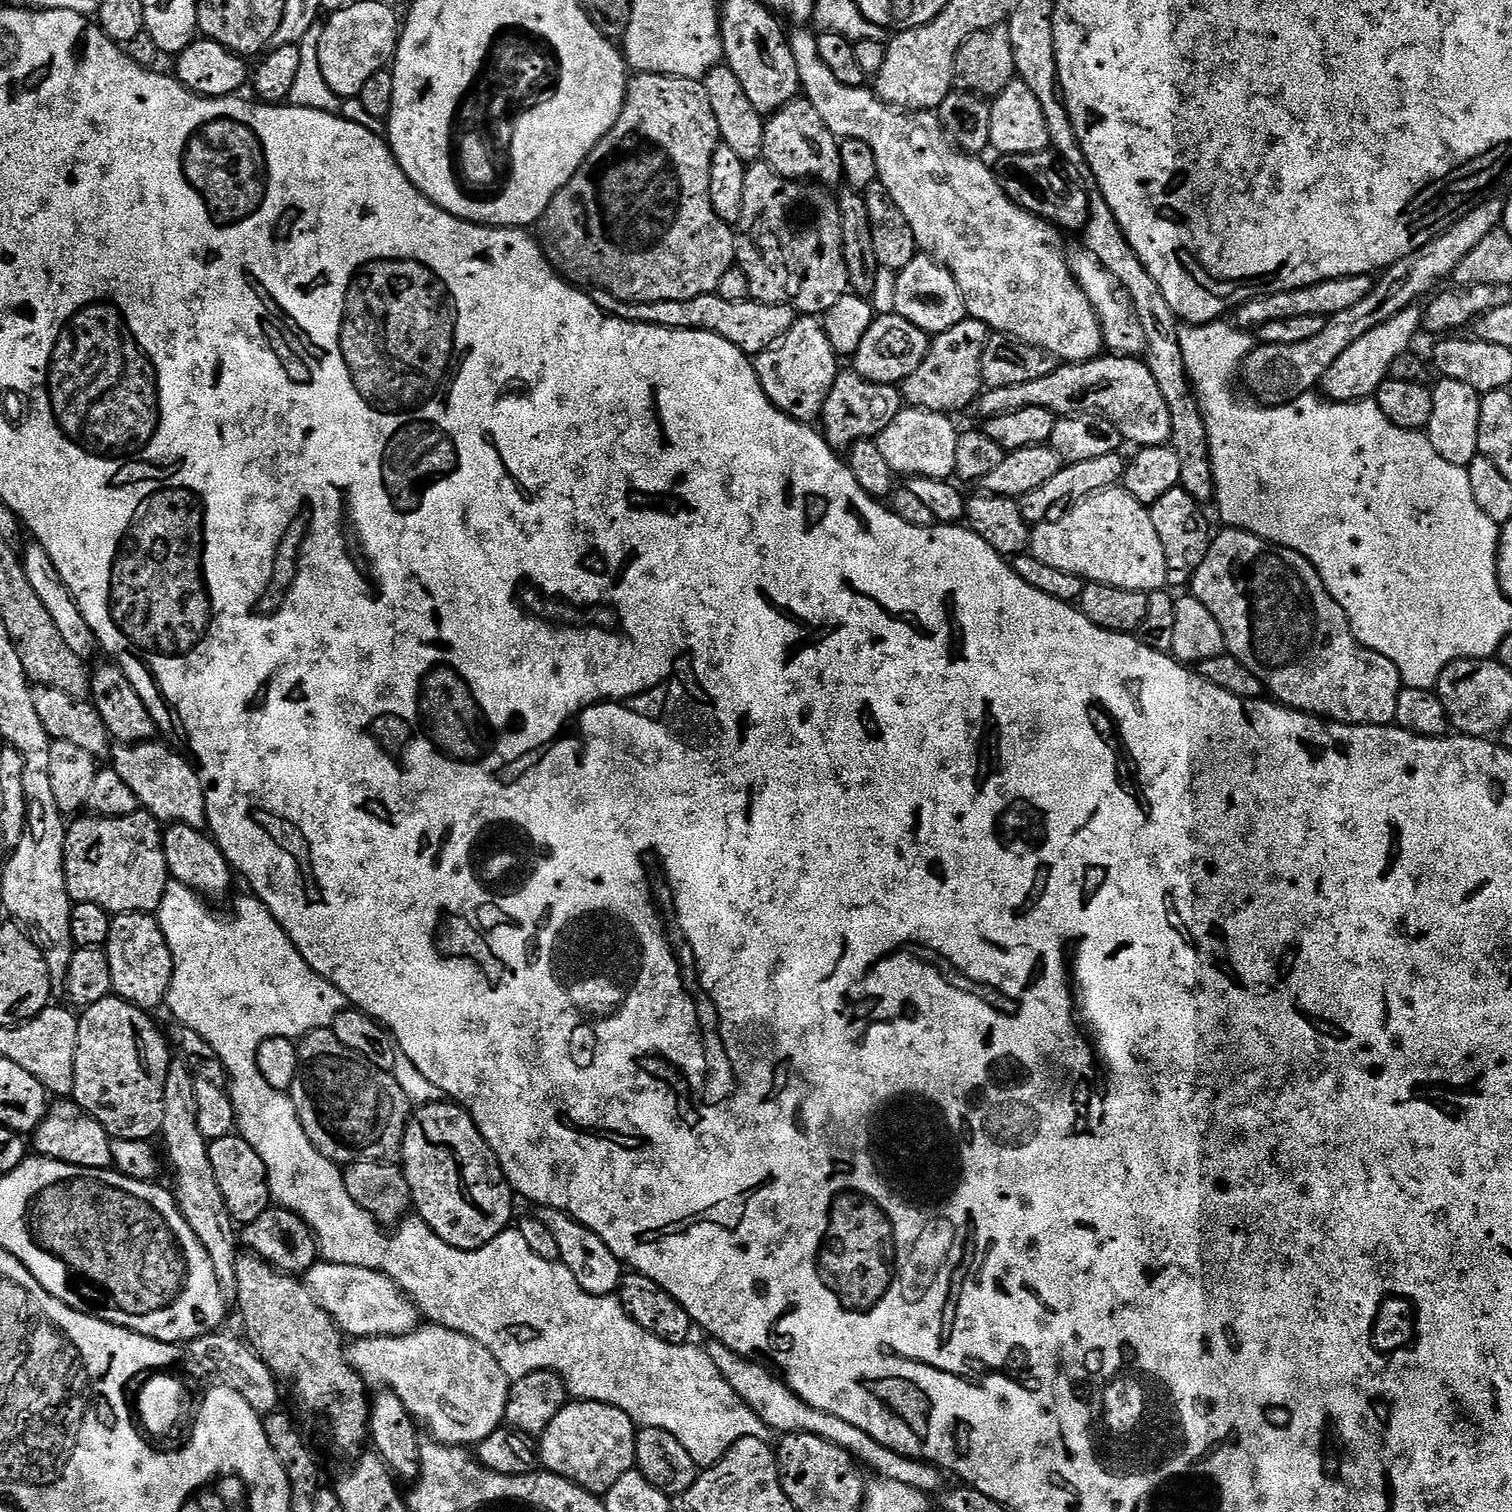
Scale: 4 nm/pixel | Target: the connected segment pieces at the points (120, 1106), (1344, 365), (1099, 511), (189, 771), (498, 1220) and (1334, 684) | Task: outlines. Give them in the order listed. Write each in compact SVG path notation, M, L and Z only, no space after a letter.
M115 994L94 1002L94 1006L83 1009L79 1017L78 1050L74 1062L74 1090L71 1099L88 1116L94 1117L109 1137L117 1140L146 1140L161 1135L164 1113L164 1091L168 1067L174 1063L169 1041L156 1029L149 1013L143 1008L126 1002Z
M1416 306L1402 310L1394 318L1382 322L1382 326L1374 326L1370 334L1362 334L1362 338L1351 344L1338 357L1338 362L1334 362L1334 366L1326 370L1318 385L1319 391L1334 404L1357 404L1359 400L1373 399L1382 382L1389 379L1390 366L1394 366L1398 357L1415 345L1412 343L1421 332L1422 312Z
M1122 486L1107 488L1080 504L1076 504L1062 518L1048 520L1032 528L1030 554L1054 570L1066 570L1066 574L1078 574L1093 584L1109 584L1135 592L1158 592L1168 584L1166 578L1166 554L1162 554L1162 542L1158 542L1158 530L1154 530L1151 511L1138 498L1134 498Z
M160 742L120 746L117 749L114 761L116 772L122 774L122 782L126 782L130 790L134 790L143 811L151 812L161 822L175 822L198 829L205 827L200 774L187 759L184 761L178 753L163 748Z
M441 1102L417 1107L411 1113L404 1131L398 1160L412 1195L411 1207L415 1215L421 1216L426 1226L430 1226L430 1230L434 1230L434 1234L442 1238L442 1242L458 1250L473 1252L498 1238L498 1234L505 1232L511 1225L508 1223L512 1220L512 1188L504 1177L492 1148L484 1141L478 1126L473 1122L472 1115L464 1111L459 1104Z
M1225 527L1223 531L1217 531L1213 535L1207 558L1192 575L1190 592L1191 595L1198 598L1198 602L1202 602L1202 606L1206 606L1206 610L1210 610L1210 614L1214 614L1214 618L1218 618L1218 626L1222 626L1227 655L1238 658L1238 662L1242 662L1242 666L1246 666L1246 670L1250 670L1250 674L1254 674L1264 683L1264 687L1269 693L1273 692L1271 695L1279 703L1295 708L1297 712L1307 712L1309 716L1318 716L1337 724L1391 725L1398 714L1398 694L1402 687L1398 666L1394 666L1394 662L1390 662L1390 658L1382 658L1382 654L1378 654L1358 642L1358 638L1352 632L1346 610L1342 610L1342 606L1338 606L1338 602L1334 602L1334 598L1330 594L1330 590L1326 590L1318 570L1314 570L1314 566L1302 554L1289 548L1283 548L1281 544L1272 544L1269 540L1255 536L1252 532L1243 532L1240 528L1230 527Z

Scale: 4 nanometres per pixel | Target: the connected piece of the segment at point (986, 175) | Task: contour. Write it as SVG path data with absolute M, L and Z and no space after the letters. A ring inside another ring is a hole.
M796 30L790 36L803 95L837 138L861 140L874 150L878 183L886 186L888 198L902 210L906 222L910 222L917 249L936 257L952 271L958 290L962 290L968 316L982 321L993 333L1046 350L1060 362L1094 360L1101 355L1106 345L1100 319L1096 317L1094 306L1090 306L1090 298L1086 298L1072 277L1069 257L1060 249L1061 233L1048 221L1014 204L996 181L995 171L980 161L983 159L956 147L935 111L901 110L881 100L871 87L842 86L842 82L830 74L826 62L820 60L816 36L804 31L808 30Z

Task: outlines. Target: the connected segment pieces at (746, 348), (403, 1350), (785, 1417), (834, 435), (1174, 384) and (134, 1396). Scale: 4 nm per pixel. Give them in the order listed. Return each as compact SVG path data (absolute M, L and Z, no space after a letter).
M597 288L591 289L590 295L594 306L598 306L598 310L602 310L607 316L631 320L634 324L653 324L659 328L673 328L683 332L718 334L718 338L726 338L726 342L738 346L738 350L742 350L749 358L755 358L766 349L779 344L798 318L796 309L789 304L763 304L760 300L751 298L742 302L726 302L726 298L717 296L715 292L689 300L653 304L631 304Z
M425 1323L415 1332L404 1336L374 1336L356 1338L347 1345L346 1355L352 1369L360 1379L369 1385L383 1385L387 1391L394 1393L406 1408L413 1420L428 1427L433 1441L457 1446L479 1446L494 1430L504 1424L504 1411L508 1401L510 1381L498 1366L494 1354L466 1334L458 1334L439 1324Z
M712 1342L709 1345L707 1345L706 1351L714 1362L714 1366L722 1374L722 1378L732 1387L734 1394L742 1402L746 1402L746 1406L750 1406L750 1410L754 1410L758 1419L773 1433L805 1432L814 1434L834 1446L846 1450L851 1454L852 1459L863 1465L865 1469L868 1467L870 1471L876 1472L872 1474L879 1479L902 1482L902 1486L910 1486L925 1494L939 1493L945 1487L945 1473L935 1464L925 1464L923 1460L907 1460L905 1456L874 1442L874 1438L870 1438L870 1434L858 1430L858 1426L850 1426L850 1422L842 1422L842 1418L834 1418L830 1414L814 1410L814 1406L802 1402L802 1398L795 1396L783 1379L775 1371L765 1367L763 1363L752 1358L742 1357L737 1352L731 1352L725 1344Z
M855 370L837 371L836 381L826 398L824 412L820 415L819 423L824 424L822 435L831 448L837 450L851 449L853 444L863 440L875 440L898 418L905 407L901 389L894 384L875 384L862 378Z
M1095 186L1088 188L1088 202L1090 218L1082 233L1083 251L1094 254L1094 258L1098 258L1098 262L1102 262L1102 266L1110 270L1110 274L1114 274L1114 278L1126 290L1126 294L1130 294L1132 305L1146 334L1148 369L1154 374L1154 382L1158 382L1158 388L1162 390L1162 396L1166 398L1170 410L1172 426L1170 446L1178 454L1178 462L1182 469L1180 487L1186 490L1186 494L1190 494L1190 498L1207 505L1216 495L1212 451L1204 414L1192 382L1188 378L1186 358L1182 358L1182 342L1178 342L1182 321L1174 314L1174 310L1170 310L1170 302L1166 302L1162 286L1154 282L1154 274L1150 274L1150 270L1142 266L1138 254L1134 254L1134 246L1130 246L1126 234L1122 234L1122 226L1118 226L1118 218L1114 218L1114 210L1110 210L1099 188Z
M152 1364L148 1368L136 1368L124 1384L120 1384L120 1401L128 1415L128 1428L136 1432L136 1440L152 1452L152 1456L180 1456L192 1448L192 1440L196 1440L196 1424L200 1424L200 1415L204 1409L205 1389L200 1388L196 1380L187 1380L182 1373L176 1372L173 1366Z

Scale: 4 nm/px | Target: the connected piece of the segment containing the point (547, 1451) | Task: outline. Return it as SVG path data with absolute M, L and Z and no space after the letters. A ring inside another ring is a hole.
M593 1400L569 1402L539 1437L538 1460L547 1471L582 1486L587 1492L606 1494L622 1474L635 1469L637 1431L632 1419L614 1406Z

